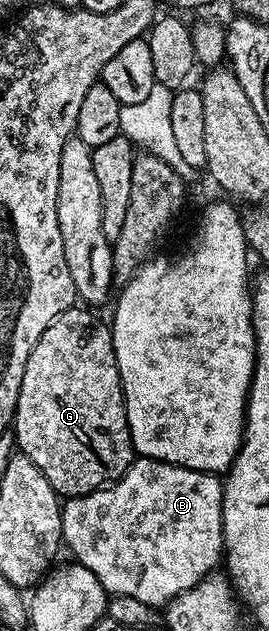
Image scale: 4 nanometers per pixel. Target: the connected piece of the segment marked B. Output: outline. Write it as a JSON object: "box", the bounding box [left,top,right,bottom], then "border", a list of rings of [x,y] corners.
{"box":[61,458,224,606],"border":[[[137,458],[112,484],[62,503],[61,538],[64,547],[73,551],[72,559],[91,570],[109,596],[139,598],[139,602],[164,606],[191,590],[222,563],[224,489],[214,473]]]}

